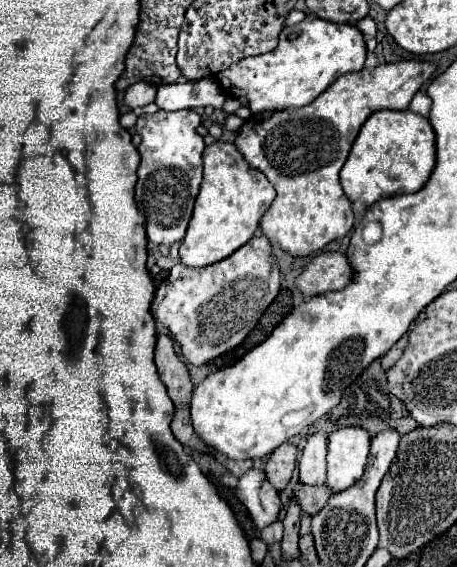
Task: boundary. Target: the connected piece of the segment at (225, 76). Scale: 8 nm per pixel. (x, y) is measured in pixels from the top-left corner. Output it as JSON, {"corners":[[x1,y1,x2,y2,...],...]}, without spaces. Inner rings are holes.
{"corners":[[303,19,279,33,279,45,273,51,243,59,217,73,217,79,229,97,245,97,253,115,261,111,283,111,309,105,337,77,361,71,365,55,365,41,355,25,337,25,325,19]]}

